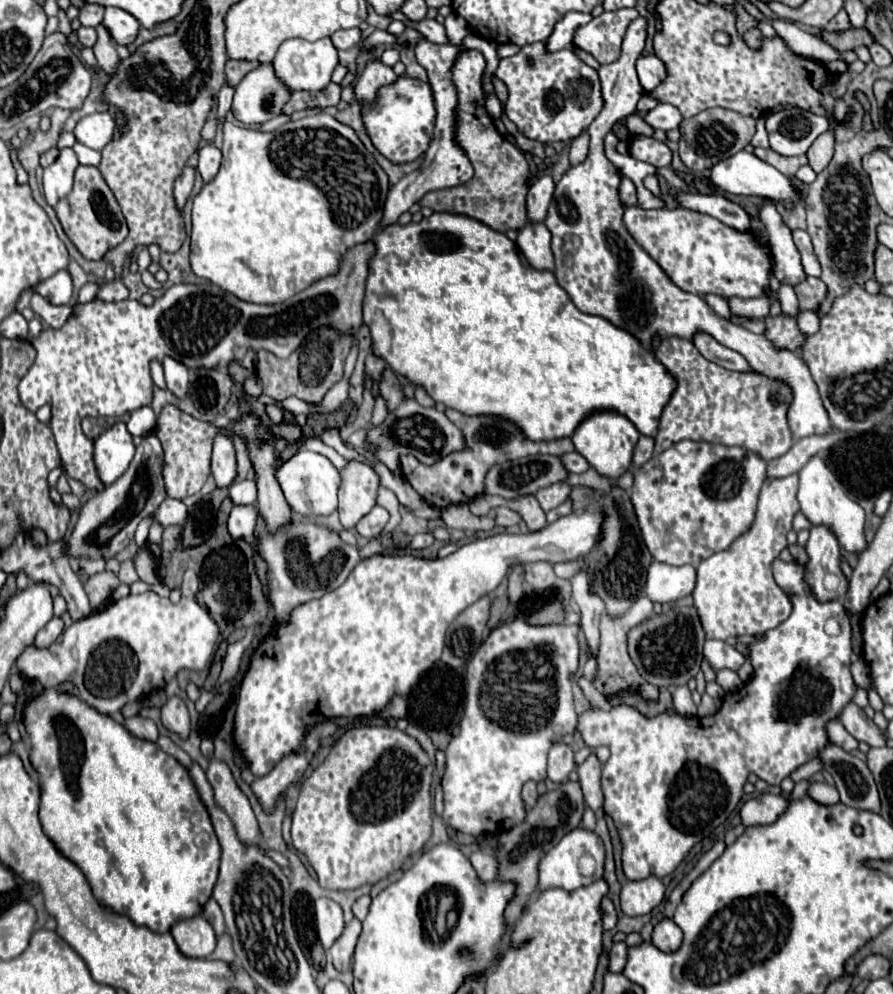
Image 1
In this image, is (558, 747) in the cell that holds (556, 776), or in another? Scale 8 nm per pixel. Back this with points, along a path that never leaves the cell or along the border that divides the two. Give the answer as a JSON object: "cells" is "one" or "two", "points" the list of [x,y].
{"cells":"one","points":[[554,762]]}

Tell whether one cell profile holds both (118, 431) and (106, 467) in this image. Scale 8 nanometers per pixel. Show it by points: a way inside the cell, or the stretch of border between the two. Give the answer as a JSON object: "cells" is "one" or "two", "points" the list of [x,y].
{"cells":"one","points":[[110,465]]}

